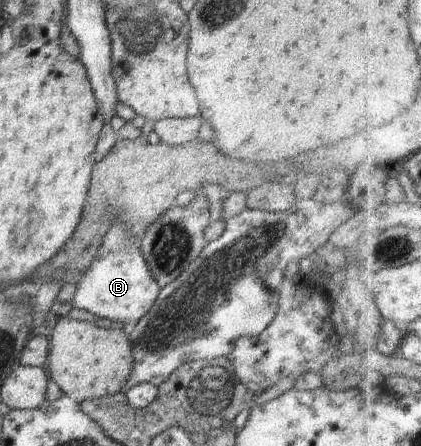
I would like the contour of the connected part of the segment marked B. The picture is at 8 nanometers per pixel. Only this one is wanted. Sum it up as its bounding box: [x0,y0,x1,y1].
[72,220,159,325]

